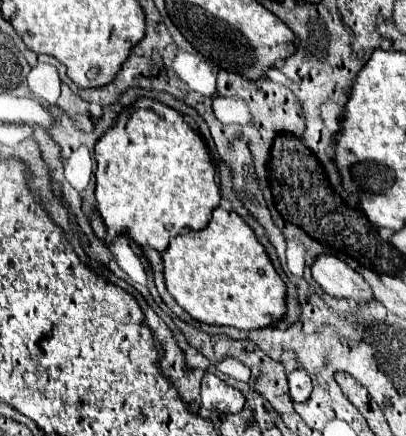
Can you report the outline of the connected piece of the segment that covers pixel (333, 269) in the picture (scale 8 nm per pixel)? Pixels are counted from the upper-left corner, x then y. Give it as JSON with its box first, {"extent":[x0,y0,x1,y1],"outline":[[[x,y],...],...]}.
{"extent":[311,255,373,303],"outline":[[[319,255],[311,271],[313,271],[313,279],[331,297],[353,299],[359,303],[373,299],[369,283],[335,255]]]}

